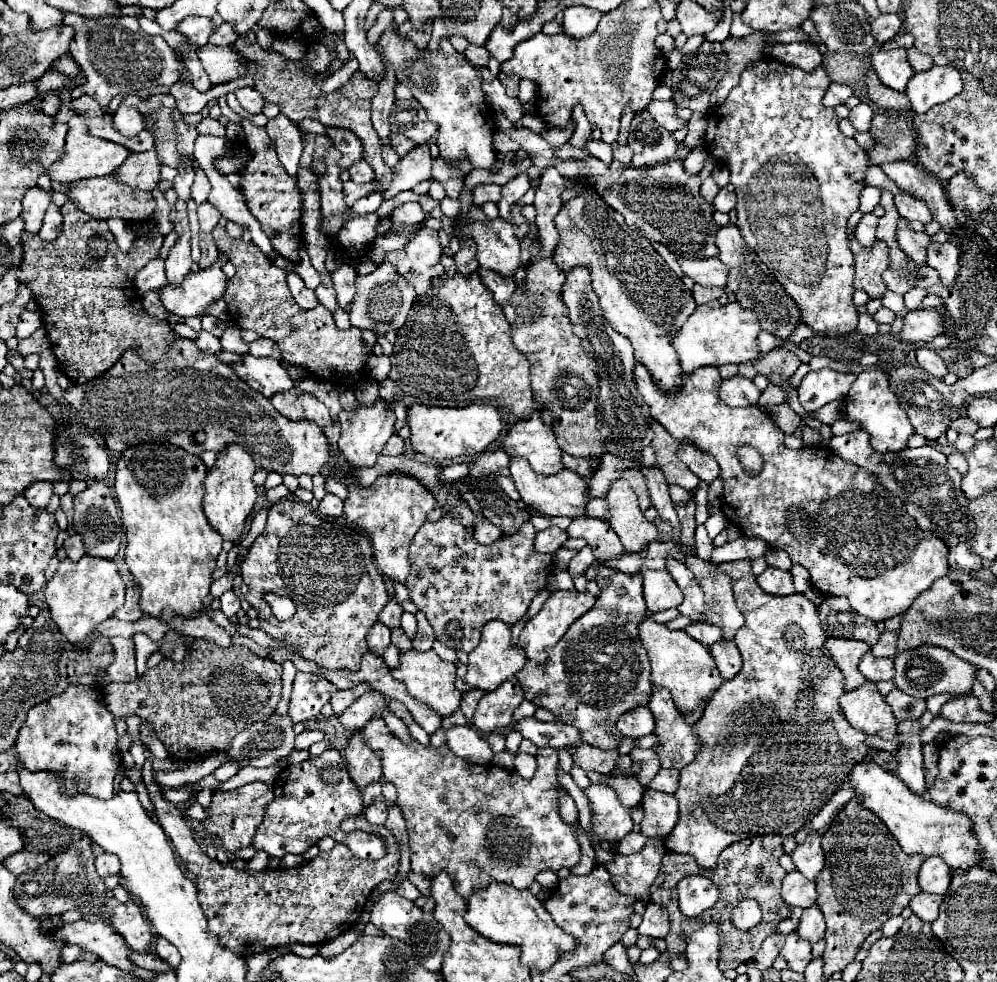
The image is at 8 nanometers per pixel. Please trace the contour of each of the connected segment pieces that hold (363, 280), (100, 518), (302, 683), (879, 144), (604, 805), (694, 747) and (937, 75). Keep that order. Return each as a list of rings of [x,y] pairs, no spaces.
[[[382,263],[378,269],[366,277],[356,277],[356,295],[350,309],[350,323],[358,329],[368,329],[376,335],[386,335],[388,331],[398,331],[406,323],[406,315],[412,309],[416,291],[412,285],[398,275],[392,263]]]
[[[96,481],[74,497],[74,529],[76,533],[82,535],[88,555],[104,557],[104,559],[116,557],[124,529],[120,521],[120,507],[116,503],[116,495],[108,485],[104,485],[102,481]]]
[[[296,673],[290,697],[292,723],[316,719],[334,691],[336,687],[316,673]]]
[[[884,111],[874,115],[870,135],[876,139],[876,147],[868,153],[872,165],[908,159],[916,153],[916,129],[902,113]]]
[[[600,781],[586,787],[584,793],[590,801],[598,835],[604,841],[622,841],[632,831],[634,823],[630,809],[620,803],[616,791],[608,783]]]
[[[656,687],[648,707],[656,719],[654,733],[658,735],[658,743],[654,749],[660,755],[662,767],[682,769],[684,765],[692,763],[702,749],[702,743],[694,733],[694,725],[688,725],[684,721],[684,715],[680,715],[672,703],[672,695]]]
[[[932,67],[928,71],[916,73],[908,87],[906,95],[916,113],[926,113],[934,105],[950,101],[962,91],[962,77],[956,67]]]

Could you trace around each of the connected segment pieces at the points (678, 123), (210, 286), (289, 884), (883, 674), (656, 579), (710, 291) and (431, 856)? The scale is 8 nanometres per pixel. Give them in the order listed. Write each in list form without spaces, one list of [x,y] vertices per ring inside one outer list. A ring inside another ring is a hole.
[[[672,99],[670,101],[650,101],[648,111],[670,133],[674,133],[686,125],[682,119],[676,117],[676,103]]]
[[[220,255],[212,267],[190,273],[180,287],[166,285],[160,289],[162,305],[178,317],[202,317],[204,311],[224,295],[226,275],[220,269],[224,261],[226,257]]]
[[[146,761],[142,769],[142,779],[154,803],[156,817],[170,837],[174,849],[178,851],[186,869],[196,875],[198,901],[208,917],[208,931],[212,931],[220,945],[236,951],[236,955],[254,955],[278,949],[280,955],[288,955],[290,945],[318,945],[326,943],[340,933],[348,931],[358,923],[370,891],[388,879],[396,879],[400,865],[400,849],[394,833],[384,825],[376,827],[376,833],[386,839],[388,855],[378,861],[362,861],[350,853],[342,843],[336,843],[334,849],[318,853],[312,861],[306,861],[298,867],[286,869],[266,869],[260,873],[248,873],[236,869],[232,863],[220,865],[218,859],[210,859],[190,835],[186,817],[174,803],[162,799],[162,789],[154,783],[152,763]]]
[[[870,651],[860,659],[860,673],[868,681],[890,681],[894,675],[894,659],[892,657],[874,657]]]
[[[640,571],[644,579],[644,599],[650,613],[678,607],[682,603],[682,591],[676,587],[676,581],[668,571]]]
[[[694,285],[692,289],[694,293],[694,299],[698,305],[702,303],[708,303],[708,301],[720,301],[720,303],[728,303],[728,295],[722,287],[704,287],[704,285]]]
[[[380,717],[362,727],[362,733],[370,749],[382,751],[382,775],[398,789],[396,805],[402,807],[406,819],[414,871],[426,877],[448,871],[456,891],[468,899],[472,891],[494,881],[528,889],[540,871],[560,871],[560,867],[580,863],[582,849],[576,827],[564,823],[558,813],[556,749],[539,748],[536,775],[522,779],[512,769],[494,763],[468,763],[448,747],[420,745],[418,741],[404,745]],[[500,837],[504,845],[498,843]]]

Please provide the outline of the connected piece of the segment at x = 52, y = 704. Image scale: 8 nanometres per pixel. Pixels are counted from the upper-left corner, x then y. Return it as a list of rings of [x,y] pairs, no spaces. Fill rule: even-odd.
[[[70,685],[62,695],[50,697],[28,711],[18,731],[16,753],[28,771],[52,771],[68,789],[112,799],[114,775],[122,761],[116,739],[114,717],[104,705],[102,689],[98,685]]]

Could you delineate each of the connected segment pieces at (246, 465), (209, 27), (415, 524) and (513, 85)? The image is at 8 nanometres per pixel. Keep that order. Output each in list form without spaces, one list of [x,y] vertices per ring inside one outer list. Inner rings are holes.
[[[230,443],[228,449],[220,451],[216,465],[212,469],[208,469],[208,475],[204,479],[204,485],[206,485],[204,513],[210,521],[210,525],[224,539],[238,541],[238,537],[244,531],[246,519],[256,505],[256,485],[252,481],[254,471],[256,471],[256,465],[254,465],[252,457],[238,443]]]
[[[190,17],[190,19],[184,19],[176,31],[186,35],[194,45],[202,47],[208,43],[208,39],[216,31],[216,27],[214,27],[212,19],[208,19],[208,17]]]
[[[400,473],[380,477],[370,487],[360,487],[354,481],[346,483],[346,487],[350,495],[344,501],[344,517],[358,529],[362,529],[366,535],[370,535],[374,559],[382,575],[390,577],[394,583],[406,585],[406,577],[410,571],[408,547],[416,531],[424,525],[426,515],[436,507],[436,499],[416,479]]]
[[[498,75],[498,79],[500,79],[500,83],[506,87],[506,93],[508,93],[510,97],[518,97],[518,83],[520,83],[520,79],[518,79],[518,77]]]

